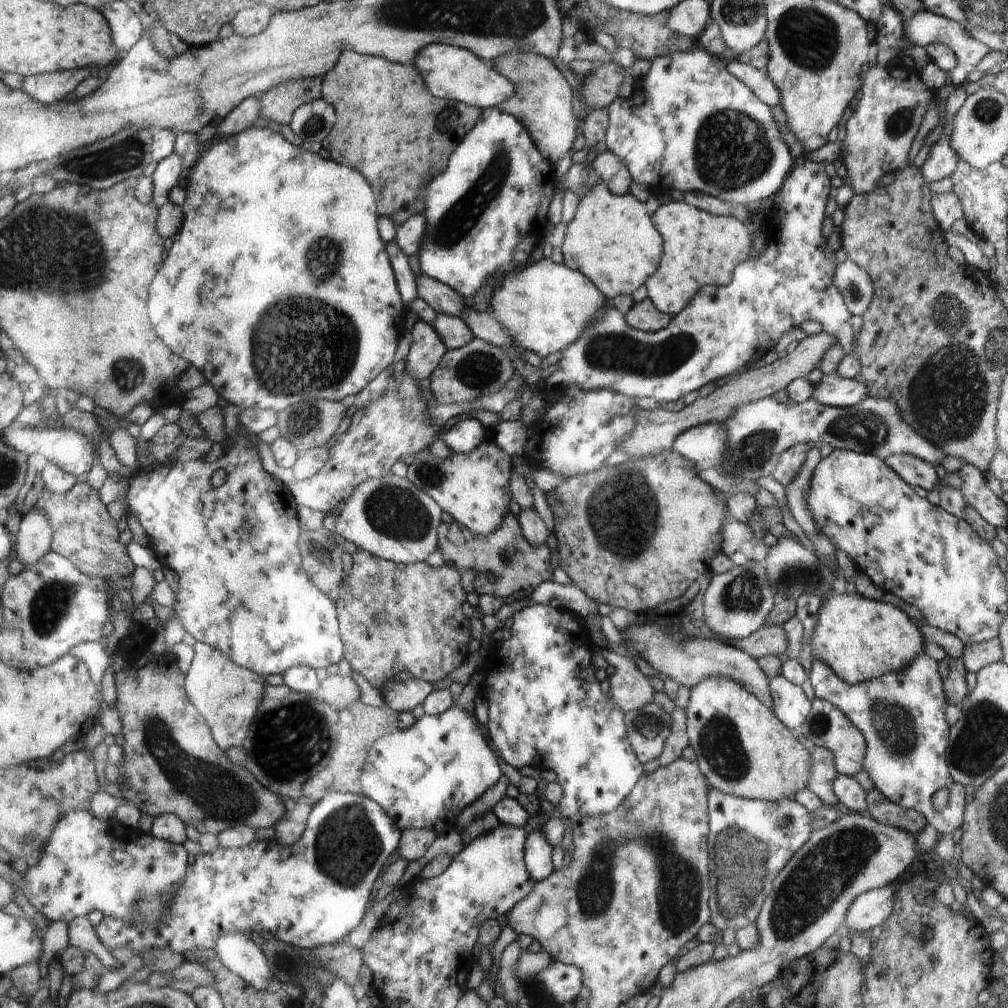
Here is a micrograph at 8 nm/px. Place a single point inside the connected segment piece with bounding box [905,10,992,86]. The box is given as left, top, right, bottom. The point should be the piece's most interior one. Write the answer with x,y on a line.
924,28

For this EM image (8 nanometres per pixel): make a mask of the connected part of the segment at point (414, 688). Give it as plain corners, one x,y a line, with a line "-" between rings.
408,678
399,682
386,682
380,688
385,703
393,710
412,712
413,708
422,705
424,699
434,690
434,686
426,681

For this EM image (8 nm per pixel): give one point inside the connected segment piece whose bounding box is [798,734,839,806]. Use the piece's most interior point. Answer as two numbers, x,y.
821,781

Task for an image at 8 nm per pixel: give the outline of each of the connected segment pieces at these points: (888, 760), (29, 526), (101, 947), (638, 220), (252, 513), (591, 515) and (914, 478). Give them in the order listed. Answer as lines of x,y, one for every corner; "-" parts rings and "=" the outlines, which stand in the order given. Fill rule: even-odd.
926,653
918,655
909,667
901,671
889,672
879,676
877,679
864,681
858,684
848,684
843,681
820,659
813,658
808,678
814,688
816,698
827,700
830,704
837,706
862,732
866,732
865,740
868,742
868,750
865,752
866,768
863,768
874,781
875,787
881,789
891,801
902,805
905,809
914,809
921,812
930,826
936,828
938,836
946,836
962,824
964,812
964,786
955,782
950,774
950,748
949,731
950,726
944,720
946,708
946,692
939,672
940,664
926,656
-
940,788
949,788
950,799
947,808
941,812
934,810
932,795
=
34,506
24,515
16,537
18,559
32,568
53,550
55,530
49,516
=
83,916
68,924
70,944
82,950
91,950
100,958
101,962
109,970
117,970
126,964
120,963
112,951
102,942
97,928
90,922
90,916
=
600,182
579,198
575,215
567,224
562,243
563,263
589,277
610,302
619,294
632,295
658,268
663,251
663,238
654,228
644,203
638,202
632,193
622,196
614,194
608,186
=
243,430
233,436
234,444
228,449
226,457
217,462
205,463
203,459
185,462
172,460
168,465
149,468
145,467
132,477
127,496
127,504
141,522
143,528
148,532
150,545
157,552
163,566
174,570
179,576
179,592
175,602
175,610
182,620
186,632
189,632
196,640
202,641
220,650
234,659
240,666
250,669
260,676
267,677
270,674
284,674
292,667
309,666
310,668
327,668
331,664
340,662
343,658
343,642
339,631
337,619
337,605
335,599
322,594
312,581
308,578
305,570
302,570
300,562
300,552
298,552
298,537
300,536
300,522
296,516
296,504
294,504
293,494
288,490
282,481
277,481
269,472
265,471
262,464
262,455
259,452
259,440
257,436
252,436
-
224,470
227,474
225,482
221,486
214,486
214,476
=
672,448
668,451
662,451
656,456
634,457
630,461
619,464
618,466
602,466
588,475
572,475
568,477
558,488
551,493
546,494
547,502
552,509
555,520
554,533
558,539
557,551
560,553
560,568
571,578
572,584
585,592
592,600
598,604
608,604
613,608
626,609
634,613
640,613
652,610
662,603
674,600
682,596
690,584
706,573
710,560
718,553
722,553
723,534
721,528
727,522
727,504
724,504
716,492
712,490
710,483
704,482
701,477
696,476
696,464
690,459
677,455
-
640,496
650,496
646,504
640,500
=
911,454
890,455
885,458
885,463
894,472
898,472
903,481
914,486
920,486
930,492
938,486
940,480
937,478
934,468
923,461
920,457
913,457

